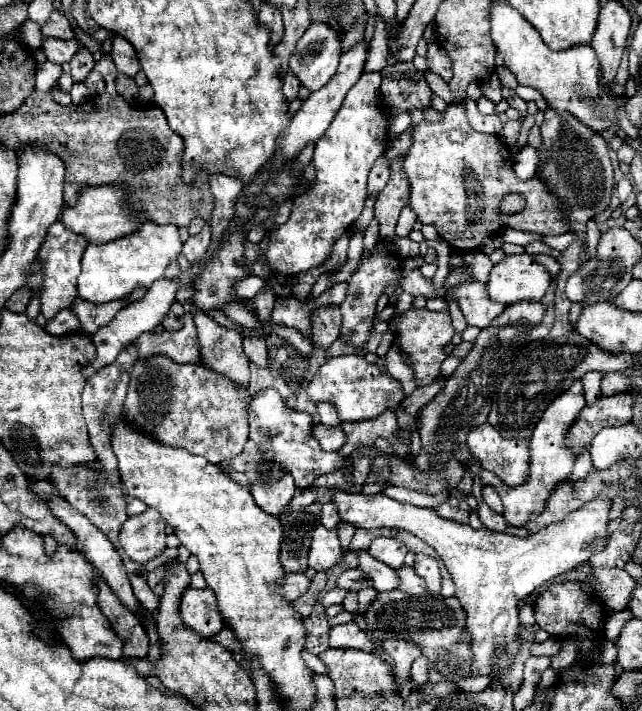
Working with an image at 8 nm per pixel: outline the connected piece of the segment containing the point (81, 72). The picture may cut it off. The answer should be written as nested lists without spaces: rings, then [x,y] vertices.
[[[79,50],[75,56],[73,56],[73,60],[69,62],[71,64],[71,78],[73,78],[73,82],[85,82],[85,78],[89,76],[89,72],[93,70],[93,56],[91,56],[91,52],[89,50]]]

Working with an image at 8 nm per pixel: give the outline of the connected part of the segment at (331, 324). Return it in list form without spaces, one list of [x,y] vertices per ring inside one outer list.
[[[339,306],[315,308],[311,314],[311,344],[327,348],[331,346],[341,330],[341,310]]]

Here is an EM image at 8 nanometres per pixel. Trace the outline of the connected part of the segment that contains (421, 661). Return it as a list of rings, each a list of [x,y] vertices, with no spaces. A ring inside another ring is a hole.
[[[419,656],[411,666],[411,680],[415,684],[425,684],[427,682],[427,670],[429,670],[429,666],[427,666],[425,656]]]

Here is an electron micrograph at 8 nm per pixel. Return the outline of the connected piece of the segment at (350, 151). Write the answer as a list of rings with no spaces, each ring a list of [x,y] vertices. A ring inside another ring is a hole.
[[[365,72],[359,82],[347,92],[347,98],[333,118],[333,124],[315,144],[315,182],[311,190],[295,198],[289,220],[271,232],[267,263],[273,272],[295,276],[299,272],[325,264],[333,244],[361,214],[367,200],[369,170],[387,148],[389,120],[381,108],[381,102],[377,100],[381,80],[381,72]]]

